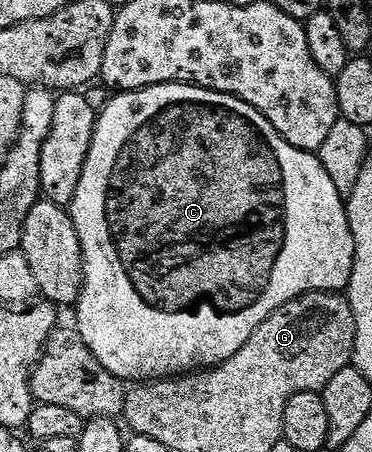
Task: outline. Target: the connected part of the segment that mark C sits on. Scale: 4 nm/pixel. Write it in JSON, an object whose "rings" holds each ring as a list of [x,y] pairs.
{"rings":[[[154,85],[148,89],[135,89],[132,93],[116,92],[115,97],[104,109],[98,110],[95,118],[95,130],[89,147],[89,155],[85,159],[85,167],[81,175],[81,183],[77,183],[77,195],[71,201],[69,212],[76,227],[76,233],[80,239],[80,247],[83,252],[83,292],[81,293],[77,309],[79,309],[79,325],[77,332],[82,335],[83,341],[93,351],[93,355],[106,365],[109,372],[116,378],[129,383],[146,383],[150,380],[171,379],[180,375],[187,375],[194,371],[205,368],[214,368],[220,363],[228,361],[237,353],[252,337],[253,331],[257,329],[273,313],[280,309],[285,303],[293,298],[302,297],[307,293],[316,292],[342,292],[346,290],[353,275],[355,266],[355,240],[353,231],[349,227],[346,202],[344,196],[333,183],[329,173],[322,165],[318,156],[310,150],[293,147],[286,139],[277,132],[249,103],[240,101],[239,98],[231,96],[230,93],[217,93],[214,89],[203,89],[199,85]]]}

